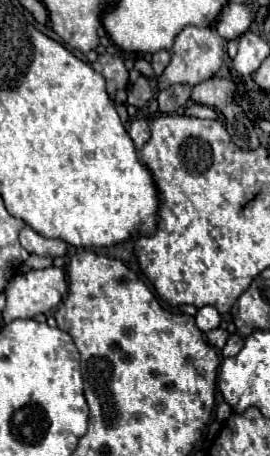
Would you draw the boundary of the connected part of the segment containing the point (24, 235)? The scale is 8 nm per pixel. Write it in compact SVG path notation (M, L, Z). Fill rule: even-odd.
M25 226L19 232L19 242L21 246L29 252L29 254L37 254L37 256L65 256L67 254L67 244L61 240L51 240L51 238L43 238L41 234L37 234L35 230L31 230L29 226Z

